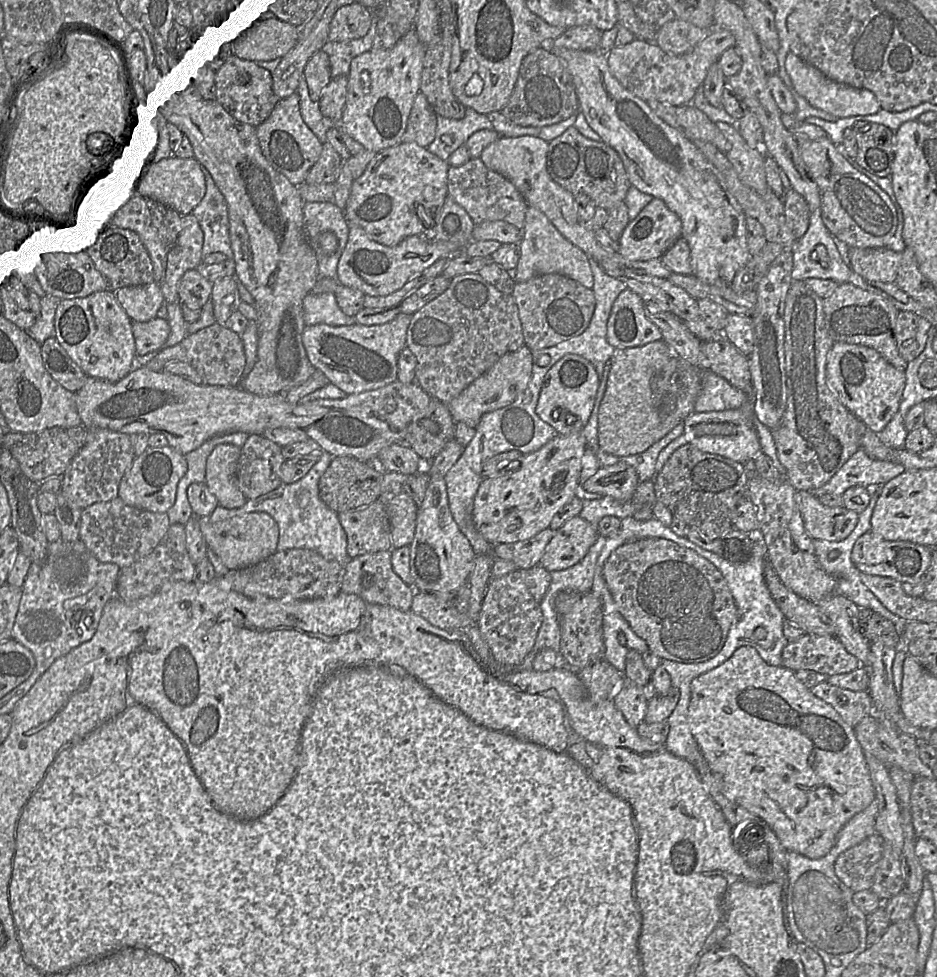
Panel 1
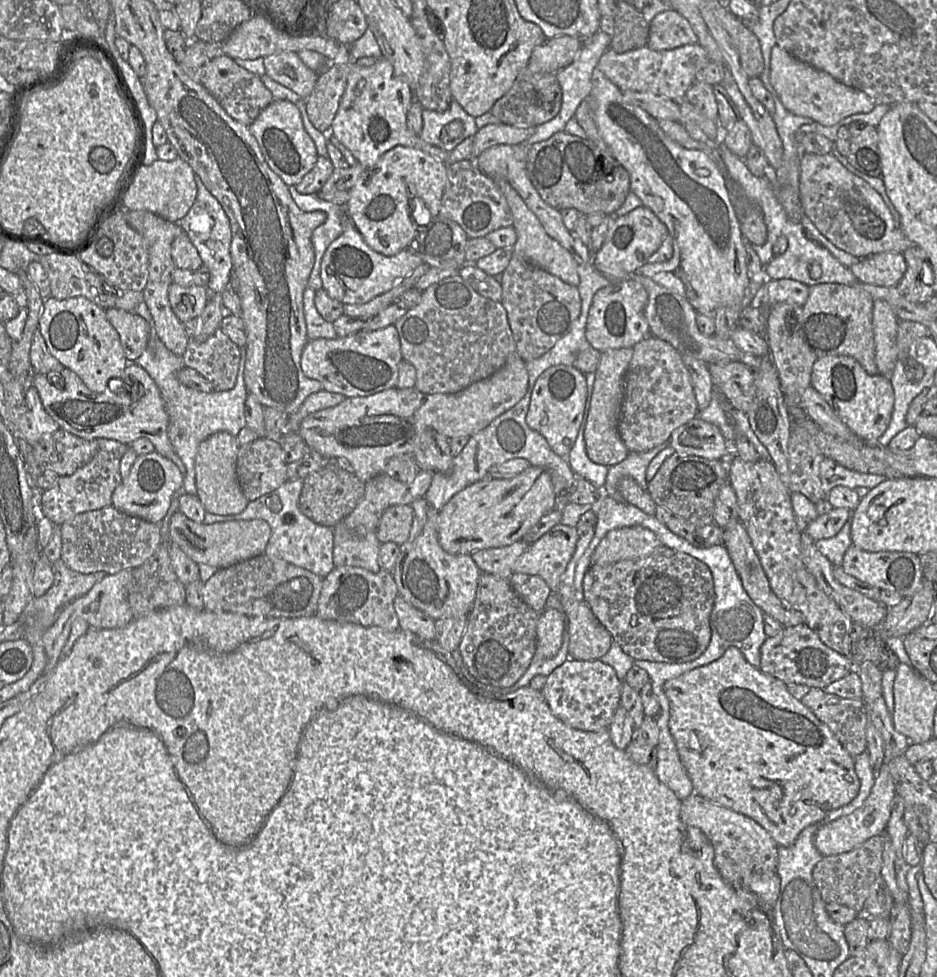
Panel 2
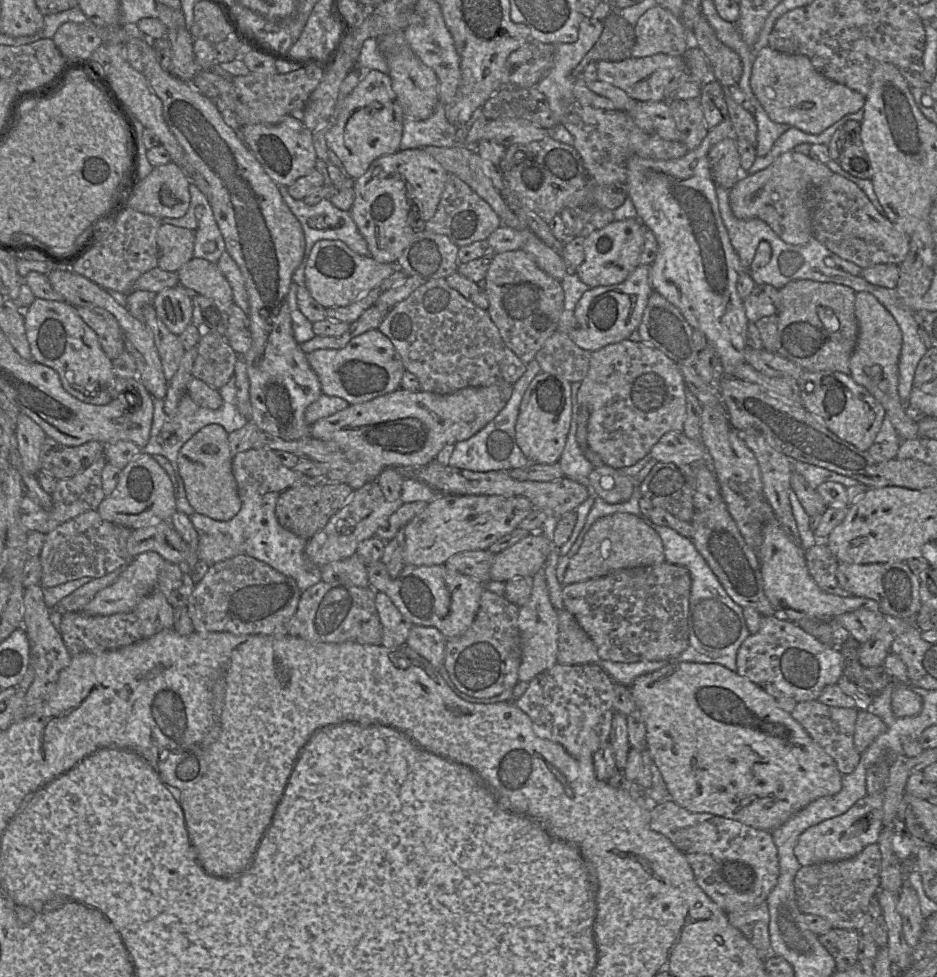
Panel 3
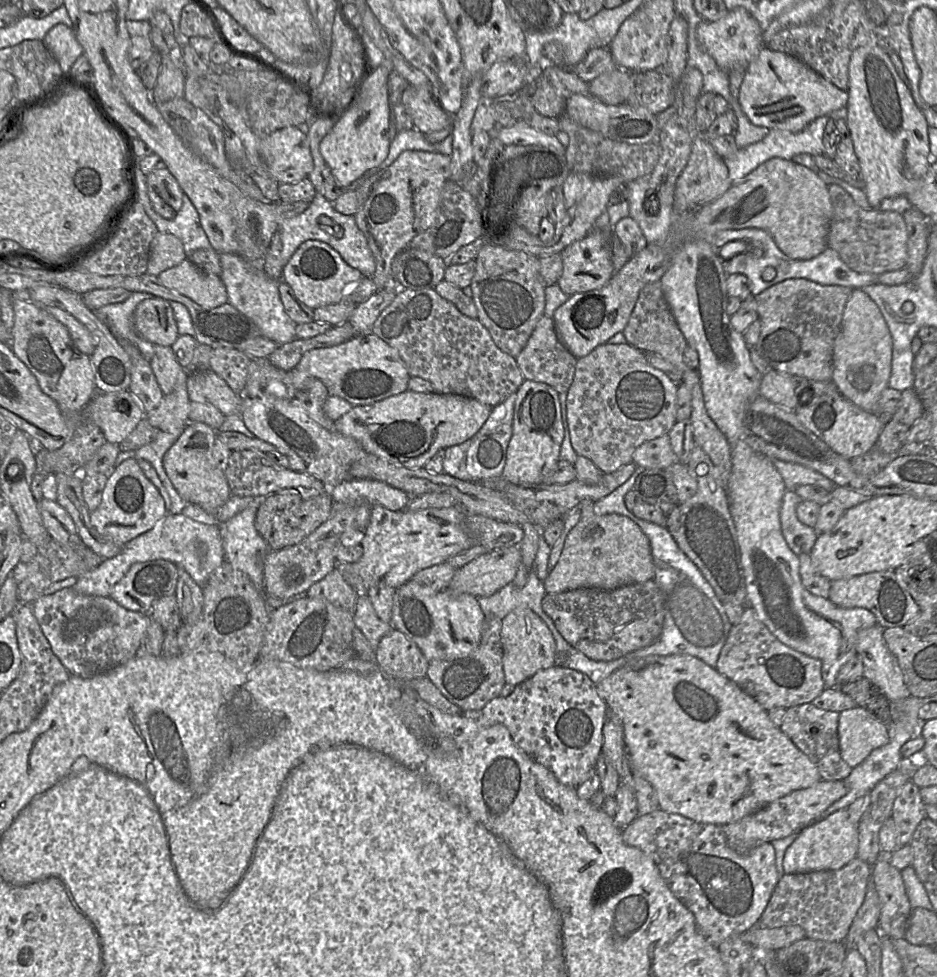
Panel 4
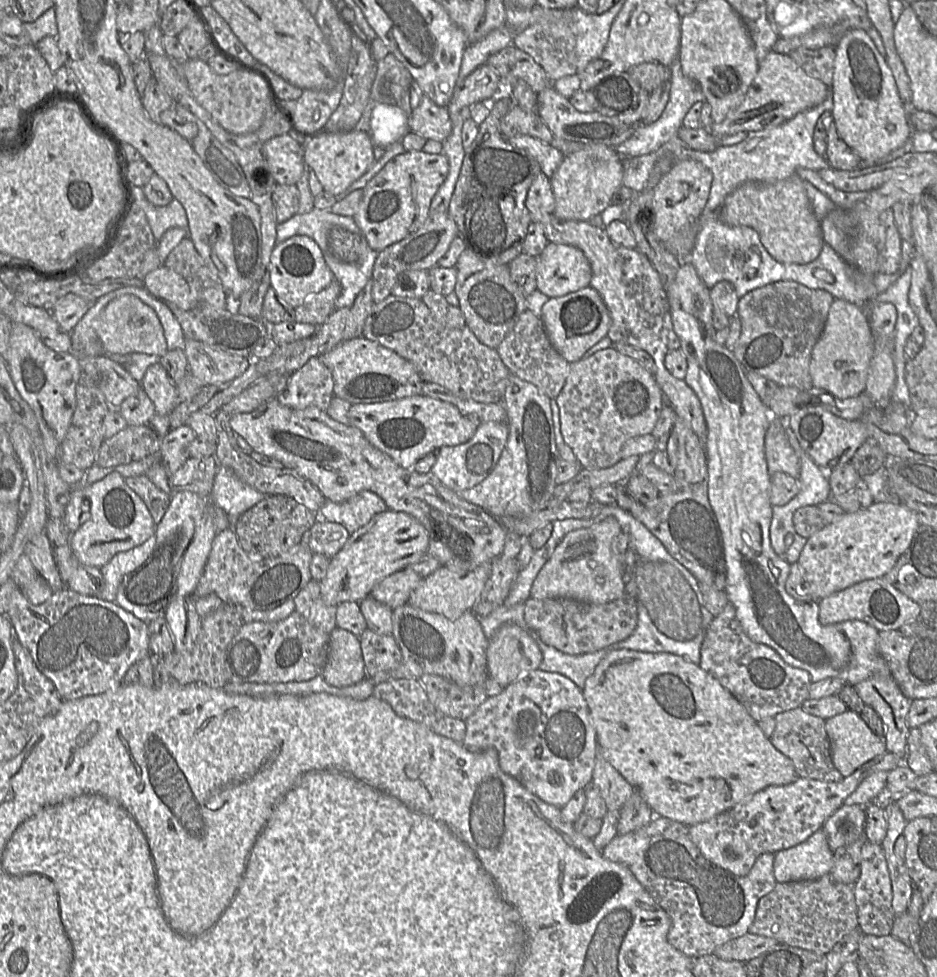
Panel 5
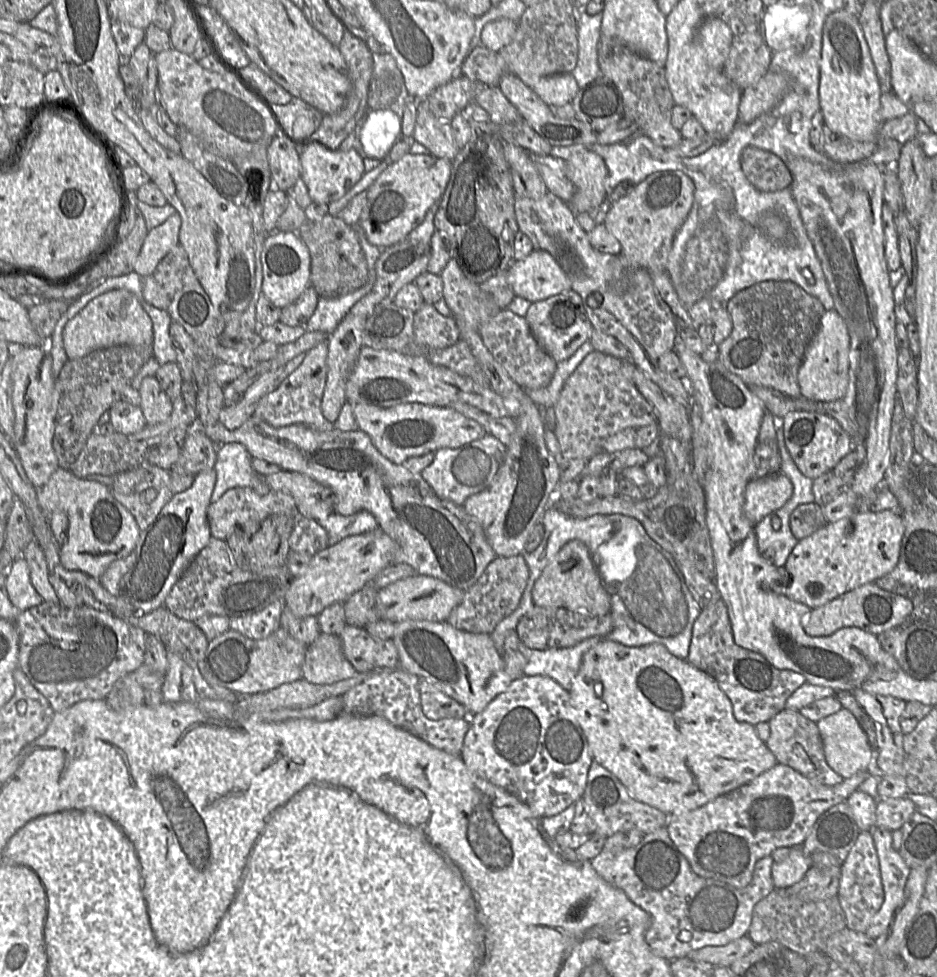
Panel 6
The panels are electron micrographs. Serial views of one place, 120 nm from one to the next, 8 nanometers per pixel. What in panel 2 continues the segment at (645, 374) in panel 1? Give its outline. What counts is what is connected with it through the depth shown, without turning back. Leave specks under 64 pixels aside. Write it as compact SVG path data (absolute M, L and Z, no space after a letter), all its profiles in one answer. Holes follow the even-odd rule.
M633 347L601 352L599 365L595 371L593 391L590 400L586 402L583 417L585 420L587 418L584 430L586 452L589 459L596 464L610 467L629 455L619 435L618 424L624 396L624 377L632 356Z

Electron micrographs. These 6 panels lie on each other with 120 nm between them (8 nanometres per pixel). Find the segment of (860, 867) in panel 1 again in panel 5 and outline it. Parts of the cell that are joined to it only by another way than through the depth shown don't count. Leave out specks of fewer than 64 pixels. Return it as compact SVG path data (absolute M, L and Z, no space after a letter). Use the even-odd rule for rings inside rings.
M827 874L814 880L777 882L774 889L759 900L748 932L827 954L842 937L857 927L854 884L835 882Z

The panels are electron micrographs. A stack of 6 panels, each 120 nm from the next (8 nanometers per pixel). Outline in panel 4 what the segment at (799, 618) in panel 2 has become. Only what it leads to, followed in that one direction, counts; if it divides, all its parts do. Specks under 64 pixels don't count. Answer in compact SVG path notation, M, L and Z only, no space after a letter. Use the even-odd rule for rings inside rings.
M697 445L690 452L686 465L690 474L696 478L698 488L691 498L678 504L667 514L666 528L679 548L701 571L722 603L746 605L747 592L741 553L719 469Z

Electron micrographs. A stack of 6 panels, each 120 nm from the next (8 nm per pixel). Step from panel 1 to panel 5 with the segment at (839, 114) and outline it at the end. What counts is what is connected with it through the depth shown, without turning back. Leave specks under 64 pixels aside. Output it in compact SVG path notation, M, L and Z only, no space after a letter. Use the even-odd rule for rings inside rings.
M770 51L759 63L758 71L741 103L726 118L707 129L718 141L727 135L753 132L777 126L796 114L824 102L830 89L821 80L809 76L789 55Z

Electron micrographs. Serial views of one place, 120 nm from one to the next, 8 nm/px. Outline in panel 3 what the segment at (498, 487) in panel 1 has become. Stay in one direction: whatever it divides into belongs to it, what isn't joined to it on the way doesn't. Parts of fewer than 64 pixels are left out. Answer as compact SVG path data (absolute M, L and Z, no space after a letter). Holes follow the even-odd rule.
M440 494L403 527L405 565L433 566L468 551L486 550L518 528L533 510L525 497Z

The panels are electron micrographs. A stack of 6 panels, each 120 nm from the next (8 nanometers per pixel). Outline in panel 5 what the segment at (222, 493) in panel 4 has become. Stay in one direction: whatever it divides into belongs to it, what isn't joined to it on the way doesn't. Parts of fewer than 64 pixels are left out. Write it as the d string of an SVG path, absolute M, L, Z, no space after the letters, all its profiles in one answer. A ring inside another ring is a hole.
M187 424L170 430L162 437L159 455L168 477L176 473L189 459L187 447L195 439L195 432Z

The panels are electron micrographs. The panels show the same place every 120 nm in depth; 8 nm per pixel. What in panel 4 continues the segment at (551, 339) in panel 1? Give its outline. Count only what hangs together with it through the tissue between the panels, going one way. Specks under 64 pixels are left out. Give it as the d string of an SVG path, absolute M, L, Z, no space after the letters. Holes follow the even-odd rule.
M487 244L475 258L475 274L469 286L470 297L477 309L477 320L488 330L495 345L516 358L526 346L537 322L544 316L546 285L540 275L539 257L524 251L509 250L503 246Z

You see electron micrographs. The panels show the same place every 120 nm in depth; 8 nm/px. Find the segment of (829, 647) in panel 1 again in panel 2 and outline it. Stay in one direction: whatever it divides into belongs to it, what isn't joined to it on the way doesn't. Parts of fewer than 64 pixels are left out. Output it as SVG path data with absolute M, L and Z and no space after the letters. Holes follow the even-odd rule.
M805 624L783 627L777 635L768 637L761 646L760 658L759 669L786 685L794 683L824 689L853 670L849 657L826 646Z

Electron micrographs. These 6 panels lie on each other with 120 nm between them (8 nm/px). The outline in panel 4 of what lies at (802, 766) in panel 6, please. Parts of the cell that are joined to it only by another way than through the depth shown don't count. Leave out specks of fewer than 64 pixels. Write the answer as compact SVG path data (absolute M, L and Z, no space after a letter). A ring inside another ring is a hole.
M804 703L787 708L780 725L781 731L817 767L823 781L843 781L853 770L840 755L838 738L839 713L819 709L812 703Z

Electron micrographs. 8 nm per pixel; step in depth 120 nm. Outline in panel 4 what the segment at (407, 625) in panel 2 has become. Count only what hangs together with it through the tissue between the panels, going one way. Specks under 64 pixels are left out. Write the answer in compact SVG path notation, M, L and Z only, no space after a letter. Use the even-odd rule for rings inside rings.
M367 594L357 598L353 618L355 626L369 641L374 652L382 637L394 629L391 622L384 622L378 617Z

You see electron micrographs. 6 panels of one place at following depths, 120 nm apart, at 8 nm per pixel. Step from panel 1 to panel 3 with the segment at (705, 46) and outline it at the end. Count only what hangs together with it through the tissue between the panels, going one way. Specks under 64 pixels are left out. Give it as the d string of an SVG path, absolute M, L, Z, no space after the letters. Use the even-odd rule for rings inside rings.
M663 53L647 57L629 57L619 62L599 61L598 79L620 88L636 101L653 102L666 99L666 88L670 81L686 71L685 61L682 56L672 56Z

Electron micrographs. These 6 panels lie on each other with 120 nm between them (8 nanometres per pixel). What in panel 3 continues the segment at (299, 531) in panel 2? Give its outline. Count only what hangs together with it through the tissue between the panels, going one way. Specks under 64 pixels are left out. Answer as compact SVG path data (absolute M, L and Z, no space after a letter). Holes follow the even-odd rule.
M267 493L243 502L240 511L229 521L216 521L199 513L189 516L195 529L204 534L229 535L242 546L242 554L266 563L276 571L293 578L304 592L321 581L321 568L315 566L305 555L306 539L283 528L276 517L275 508L280 493Z

